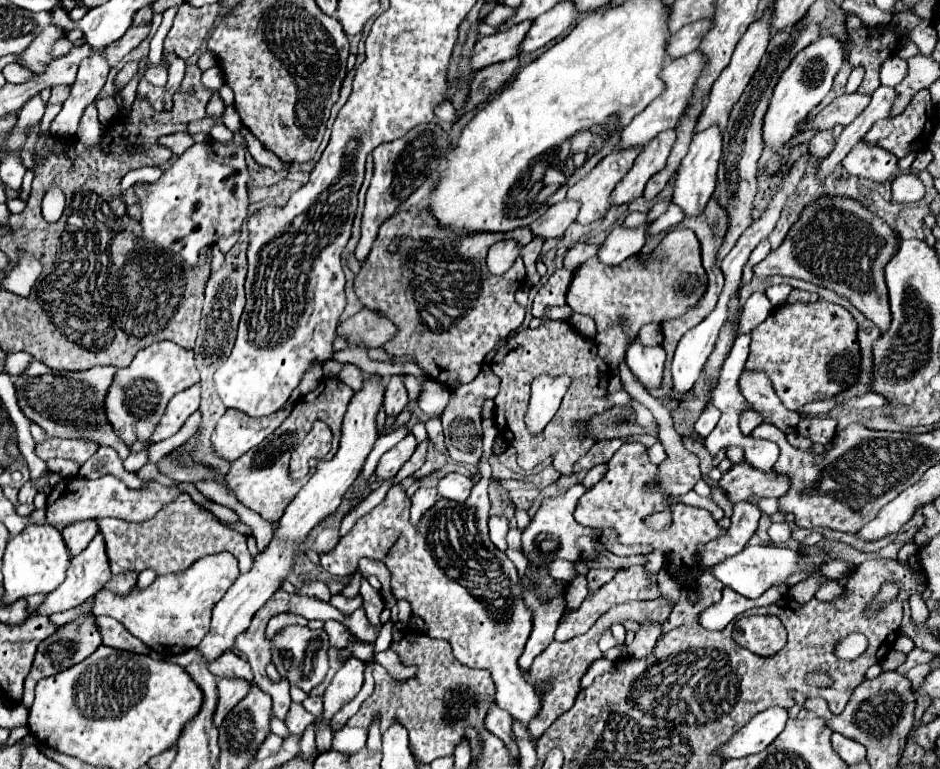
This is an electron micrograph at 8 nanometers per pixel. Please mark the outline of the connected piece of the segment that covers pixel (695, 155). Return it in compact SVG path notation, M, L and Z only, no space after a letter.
M710 126L702 132L696 132L692 136L688 154L684 156L678 174L676 174L676 184L674 184L674 194L672 202L678 204L686 216L700 214L710 200L714 188L716 188L716 170L718 170L718 160L722 156L722 130L718 126Z

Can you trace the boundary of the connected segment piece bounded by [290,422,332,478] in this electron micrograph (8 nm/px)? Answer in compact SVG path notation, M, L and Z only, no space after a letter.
M314 422L312 430L304 438L304 442L292 452L290 476L292 478L306 476L308 470L310 470L308 462L312 458L324 458L328 454L328 450L330 450L330 442L332 442L330 428L324 422Z

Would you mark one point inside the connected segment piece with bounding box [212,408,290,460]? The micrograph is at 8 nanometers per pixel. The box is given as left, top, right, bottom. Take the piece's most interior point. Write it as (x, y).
(236, 432)

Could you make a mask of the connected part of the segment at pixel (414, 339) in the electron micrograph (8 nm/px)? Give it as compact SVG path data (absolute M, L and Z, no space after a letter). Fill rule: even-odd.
M424 206L418 212L402 210L388 218L380 226L380 234L370 256L354 278L354 290L364 308L376 308L398 326L398 334L382 346L390 356L412 356L436 382L458 380L466 384L478 376L484 356L496 348L498 338L506 338L524 320L524 310L515 300L516 290L524 284L526 276L522 258L518 258L502 276L494 276L486 268L486 252L494 242L504 238L516 238L520 244L528 244L532 240L532 232L528 228L514 228L512 232L472 232L456 236L450 228L442 226L440 230L438 222L430 214L430 208ZM392 242L398 246L394 252L388 250ZM466 262L474 264L474 270L464 270L468 266Z

